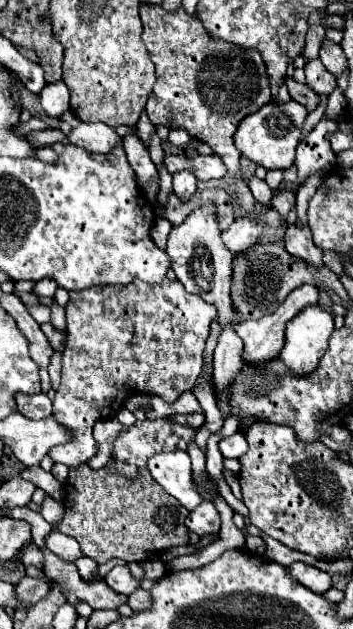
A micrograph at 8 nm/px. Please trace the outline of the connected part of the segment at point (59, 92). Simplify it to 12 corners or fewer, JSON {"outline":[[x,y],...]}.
{"outline":[[64,81],[48,83],[40,93],[46,115],[60,117],[70,109]]}

